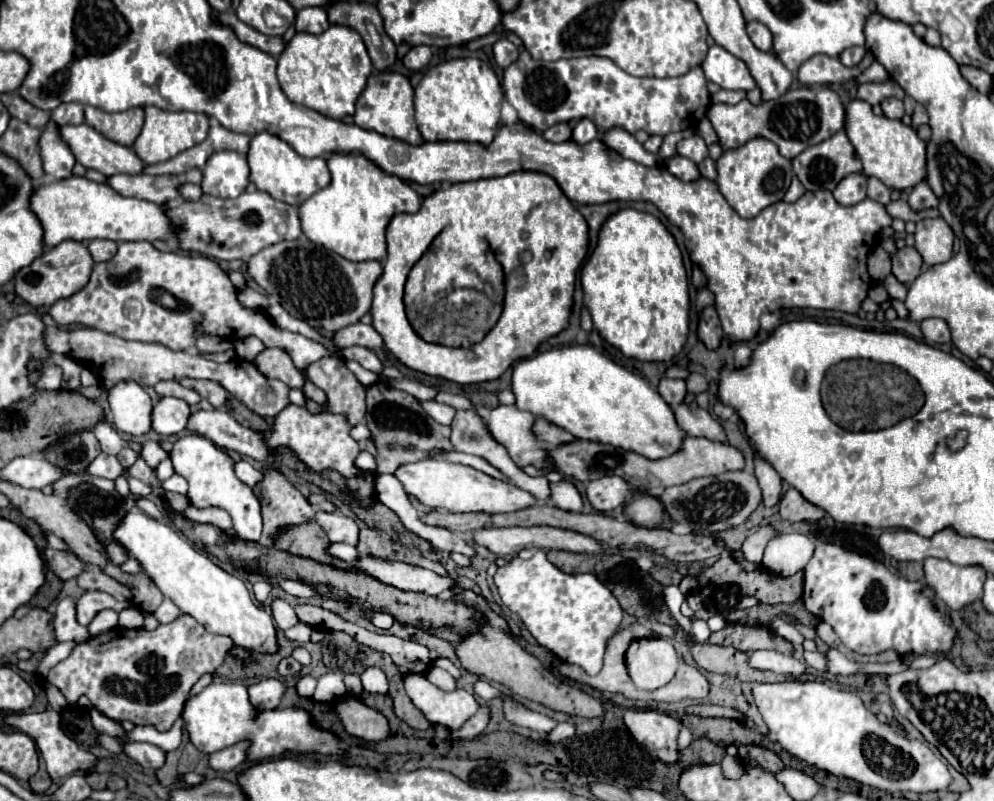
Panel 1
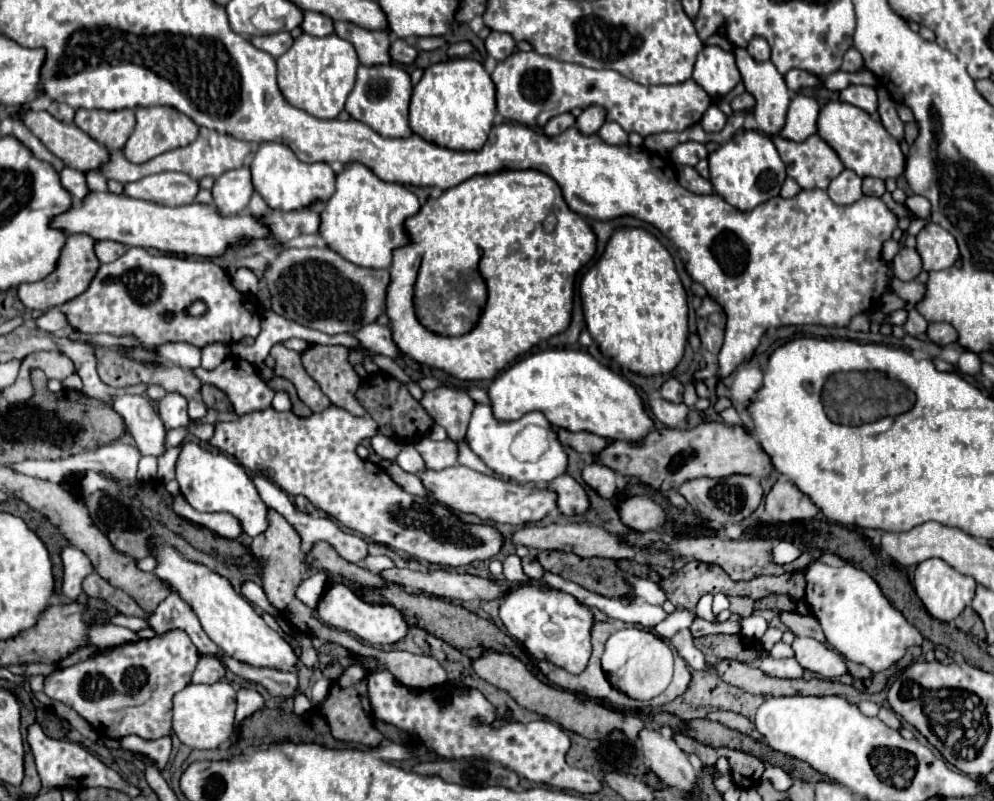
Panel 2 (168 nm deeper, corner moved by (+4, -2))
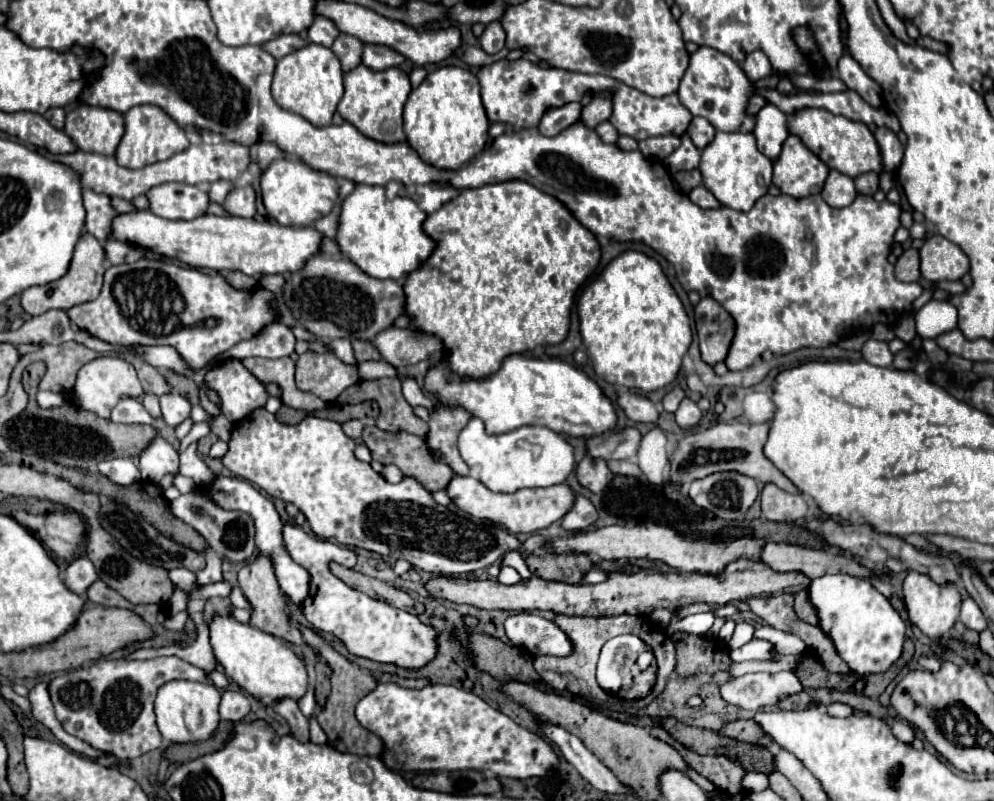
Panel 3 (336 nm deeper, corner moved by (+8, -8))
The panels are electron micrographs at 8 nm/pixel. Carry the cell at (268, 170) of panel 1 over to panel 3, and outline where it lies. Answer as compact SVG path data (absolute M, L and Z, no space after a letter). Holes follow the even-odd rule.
M274 160L268 164L260 178L262 204L266 212L282 226L312 226L318 218L326 216L336 200L340 198L340 188L334 176L310 168L300 160Z

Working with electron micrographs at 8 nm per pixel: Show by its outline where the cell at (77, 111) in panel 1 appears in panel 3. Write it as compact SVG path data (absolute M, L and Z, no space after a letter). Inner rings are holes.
M50 108L50 110L44 114L44 118L46 118L54 128L58 128L58 130L64 128L64 116L66 116L66 110L64 110L64 108Z

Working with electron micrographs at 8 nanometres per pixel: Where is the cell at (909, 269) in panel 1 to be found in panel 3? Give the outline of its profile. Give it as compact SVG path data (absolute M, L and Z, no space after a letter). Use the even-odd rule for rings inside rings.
M916 248L904 250L904 254L898 258L896 266L896 278L902 282L918 282L920 280L920 256Z

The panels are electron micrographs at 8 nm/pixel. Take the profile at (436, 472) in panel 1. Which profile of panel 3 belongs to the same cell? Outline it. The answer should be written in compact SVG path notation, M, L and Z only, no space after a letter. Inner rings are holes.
M454 476L446 492L460 510L468 512L474 518L486 518L496 524L502 524L512 534L532 534L536 530L548 528L574 506L574 492L568 484L554 484L548 488L524 488L514 494L496 494L488 490L484 484L480 484L480 480L476 478Z

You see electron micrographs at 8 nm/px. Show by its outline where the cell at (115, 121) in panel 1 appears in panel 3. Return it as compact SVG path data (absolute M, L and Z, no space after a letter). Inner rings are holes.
M80 104L66 114L64 132L84 152L114 156L124 134L124 118L116 110Z

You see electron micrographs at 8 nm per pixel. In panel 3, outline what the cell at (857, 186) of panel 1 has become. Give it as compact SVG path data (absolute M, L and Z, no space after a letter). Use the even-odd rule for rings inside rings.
M830 170L824 188L822 188L822 198L828 206L832 208L844 208L848 204L854 202L856 198L856 188L854 188L854 180L838 170Z

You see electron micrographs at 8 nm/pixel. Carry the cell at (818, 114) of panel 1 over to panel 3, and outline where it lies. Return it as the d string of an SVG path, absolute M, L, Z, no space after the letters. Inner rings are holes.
M700 116L692 118L692 122L690 122L690 126L688 126L688 136L690 136L690 140L696 144L698 150L706 148L706 146L712 142L714 134L716 134L716 130L712 128L712 124L710 124L708 120L704 120L704 118L700 118Z

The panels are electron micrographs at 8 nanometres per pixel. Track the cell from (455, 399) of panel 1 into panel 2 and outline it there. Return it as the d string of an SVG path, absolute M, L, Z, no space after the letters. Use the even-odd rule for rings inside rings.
M476 404L474 406L474 412L472 412L472 418L470 418L470 426L468 426L468 446L498 474L514 480L514 482L520 482L520 484L528 484L528 482L536 482L536 484L548 484L550 480L554 480L556 476L564 474L566 470L566 462L568 462L568 456L562 448L562 444L558 442L550 422L544 418L544 414L540 412L530 412L530 414L524 414L522 418L518 420L512 420L512 422L502 422L502 420L496 420L494 414L492 414L492 408L486 406L486 404ZM528 424L538 424L542 428L548 430L548 450L546 454L542 454L536 462L520 462L512 456L510 452L510 444L514 440L514 436Z

